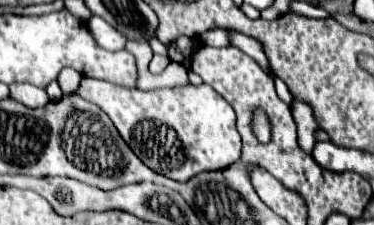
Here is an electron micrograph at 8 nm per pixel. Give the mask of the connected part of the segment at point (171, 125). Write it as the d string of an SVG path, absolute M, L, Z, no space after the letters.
M82 78L76 94L100 106L110 116L132 152L138 154L148 168L162 176L186 182L204 170L220 170L240 158L242 144L236 130L236 112L208 84L186 84L144 92L122 88L104 80Z

